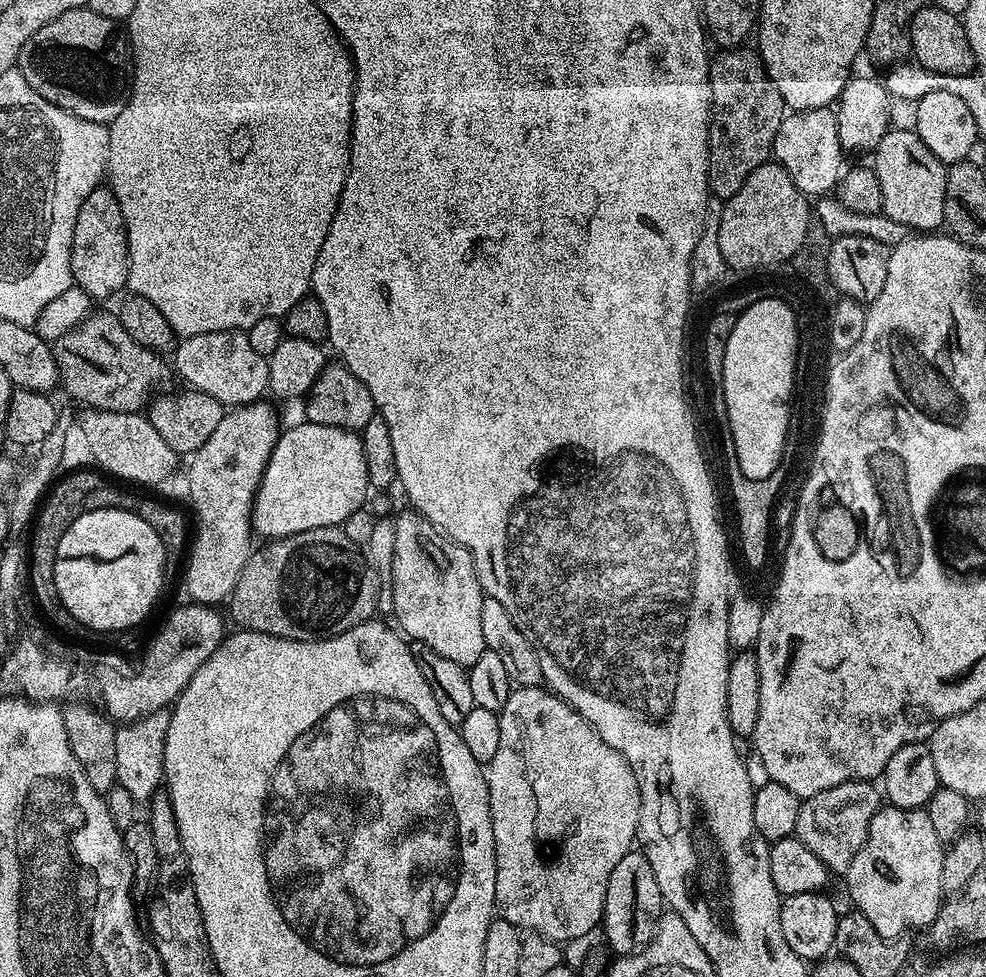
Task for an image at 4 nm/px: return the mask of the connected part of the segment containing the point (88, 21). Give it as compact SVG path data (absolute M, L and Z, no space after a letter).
M86 6L46 22L22 46L18 67L42 98L83 120L108 126L128 105L134 67L128 33L117 21L102 18Z

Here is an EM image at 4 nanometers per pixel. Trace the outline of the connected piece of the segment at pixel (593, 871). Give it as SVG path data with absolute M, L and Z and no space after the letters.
M544 686L535 688L513 687L506 698L506 706L498 713L500 717L500 733L498 734L498 751L486 766L488 777L488 797L490 798L490 818L494 826L494 850L496 851L496 906L499 915L515 928L536 932L547 940L565 942L576 940L587 932L597 931L604 919L604 903L606 902L606 886L610 882L610 873L614 866L622 862L625 854L633 851L634 830L640 827L640 787L632 779L630 766L592 729L592 725L580 717L565 700Z

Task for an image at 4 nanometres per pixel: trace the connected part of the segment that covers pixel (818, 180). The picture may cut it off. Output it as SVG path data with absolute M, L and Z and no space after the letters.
M831 107L785 115L782 126L778 126L778 138L774 138L772 156L794 178L794 186L809 198L824 198L837 187L845 171L846 151L840 145L838 122Z

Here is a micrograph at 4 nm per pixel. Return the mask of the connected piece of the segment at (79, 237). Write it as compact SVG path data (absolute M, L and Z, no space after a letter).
M101 186L92 191L82 202L78 210L78 218L74 222L74 238L72 239L72 253L70 266L75 287L86 290L88 296L97 301L115 294L119 288L123 289L128 283L128 235L122 218L122 206L118 206L118 198L112 193L111 187Z

